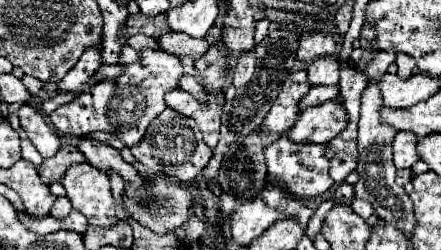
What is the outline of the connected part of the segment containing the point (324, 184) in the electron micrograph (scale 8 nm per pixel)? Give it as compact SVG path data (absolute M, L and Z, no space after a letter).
M281 135L279 141L267 145L267 149L265 149L265 161L269 167L269 181L275 187L285 189L285 193L291 197L309 199L315 195L323 195L333 185L323 149L325 149L325 145L295 145L287 139L287 135Z

